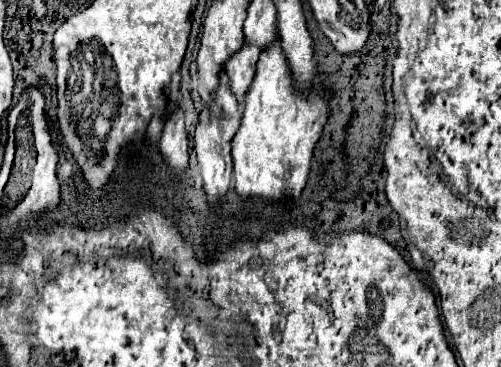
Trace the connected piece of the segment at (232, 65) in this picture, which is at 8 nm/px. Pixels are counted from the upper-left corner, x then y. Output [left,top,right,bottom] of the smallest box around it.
[227,44,261,108]

